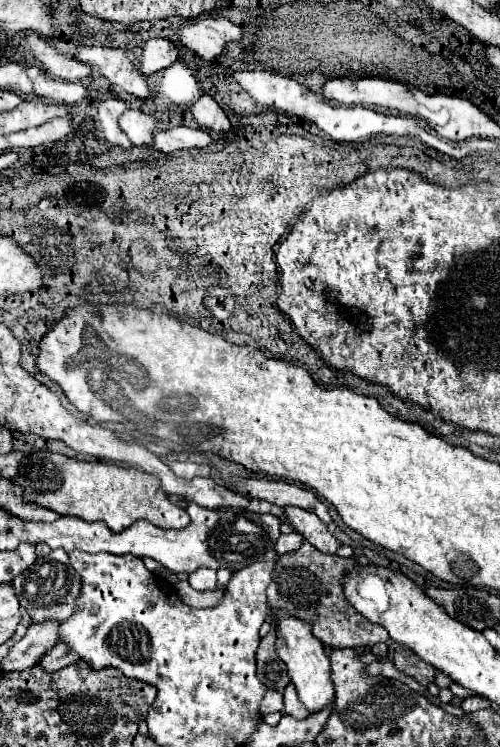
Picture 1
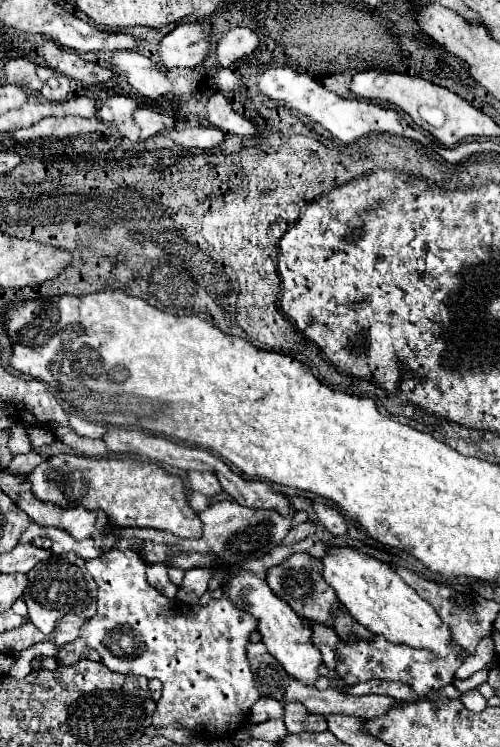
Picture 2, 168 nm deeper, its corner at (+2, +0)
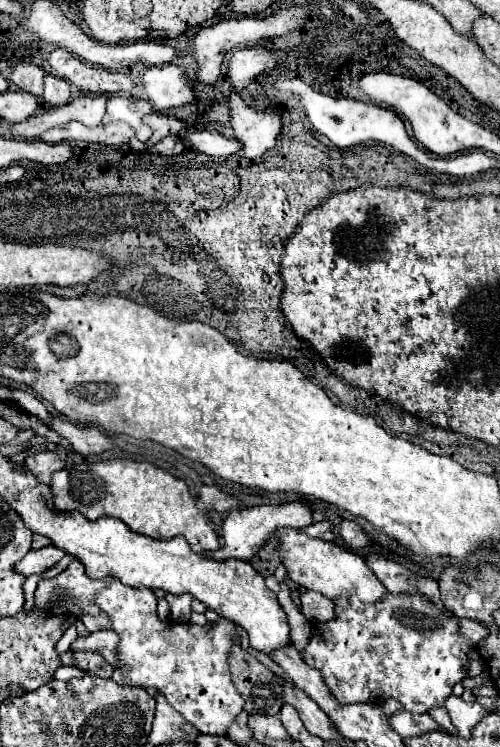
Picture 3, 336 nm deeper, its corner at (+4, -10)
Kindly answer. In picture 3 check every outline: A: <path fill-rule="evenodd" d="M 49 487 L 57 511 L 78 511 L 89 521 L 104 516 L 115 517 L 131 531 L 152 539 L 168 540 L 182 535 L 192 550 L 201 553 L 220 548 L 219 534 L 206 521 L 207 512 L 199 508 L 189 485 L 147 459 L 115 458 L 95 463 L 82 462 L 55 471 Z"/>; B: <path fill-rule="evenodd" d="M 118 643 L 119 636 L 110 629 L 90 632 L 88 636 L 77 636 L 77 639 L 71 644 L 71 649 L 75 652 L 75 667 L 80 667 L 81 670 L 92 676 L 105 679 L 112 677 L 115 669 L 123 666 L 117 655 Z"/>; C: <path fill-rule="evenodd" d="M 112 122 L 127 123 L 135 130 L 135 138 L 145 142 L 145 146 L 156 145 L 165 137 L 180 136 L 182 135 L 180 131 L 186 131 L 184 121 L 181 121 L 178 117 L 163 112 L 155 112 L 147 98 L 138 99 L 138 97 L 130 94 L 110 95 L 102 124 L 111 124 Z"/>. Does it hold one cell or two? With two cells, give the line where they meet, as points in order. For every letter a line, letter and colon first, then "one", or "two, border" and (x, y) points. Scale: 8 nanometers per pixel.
A: one
B: two, border (74, 651), (93, 650), (115, 668)
C: two, border (153, 111), (150, 111), (142, 118), (152, 131), (146, 141)

